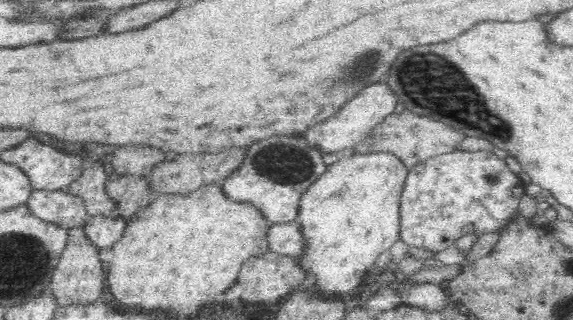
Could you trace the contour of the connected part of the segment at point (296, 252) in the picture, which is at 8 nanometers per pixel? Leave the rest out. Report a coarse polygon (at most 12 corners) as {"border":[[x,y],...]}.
{"border":[[296,220],[275,223],[271,252],[300,257],[307,238]]}

